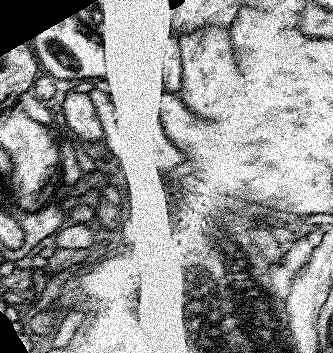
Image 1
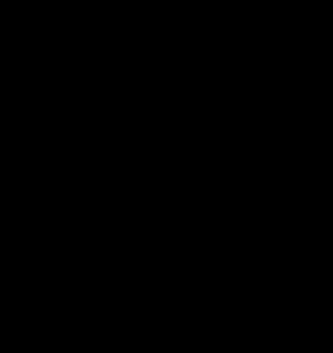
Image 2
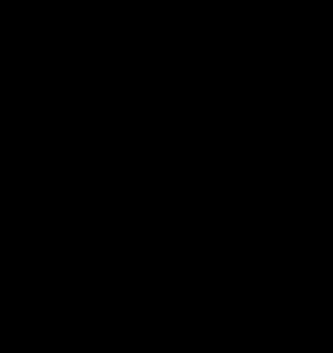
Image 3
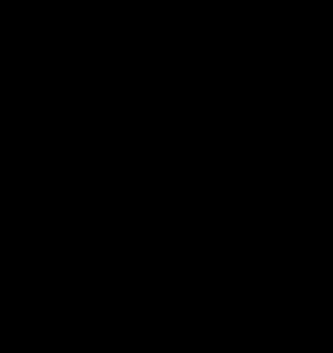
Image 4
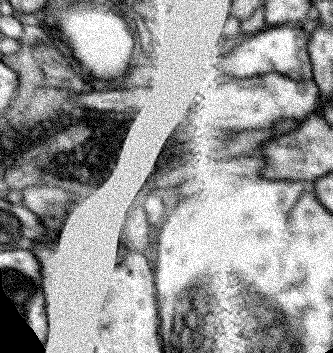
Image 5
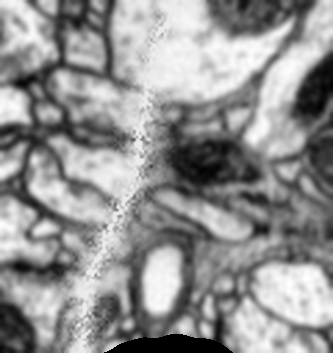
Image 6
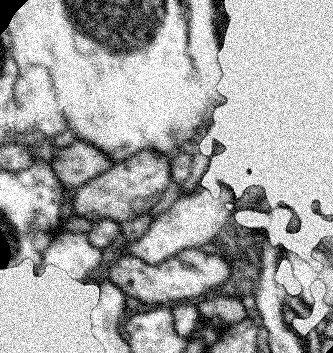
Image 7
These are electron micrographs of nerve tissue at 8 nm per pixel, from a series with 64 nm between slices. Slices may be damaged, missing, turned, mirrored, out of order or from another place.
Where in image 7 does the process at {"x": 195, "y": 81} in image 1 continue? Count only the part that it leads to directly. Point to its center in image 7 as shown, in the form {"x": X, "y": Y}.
{"x": 134, "y": 188}

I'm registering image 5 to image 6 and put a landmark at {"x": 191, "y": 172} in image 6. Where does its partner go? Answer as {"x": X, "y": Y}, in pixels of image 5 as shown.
{"x": 119, "y": 129}

